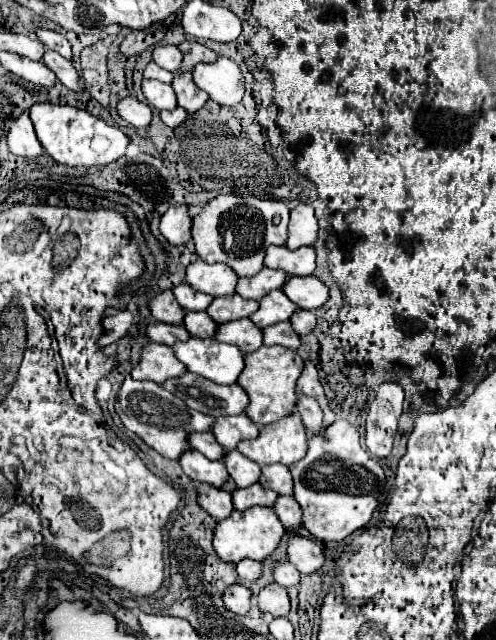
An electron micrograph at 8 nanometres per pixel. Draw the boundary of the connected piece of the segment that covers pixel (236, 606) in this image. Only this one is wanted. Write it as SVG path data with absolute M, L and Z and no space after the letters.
M234 583L234 585L228 585L224 589L224 605L228 611L236 613L236 615L244 615L248 613L250 609L250 597L252 597L252 591L240 583Z

